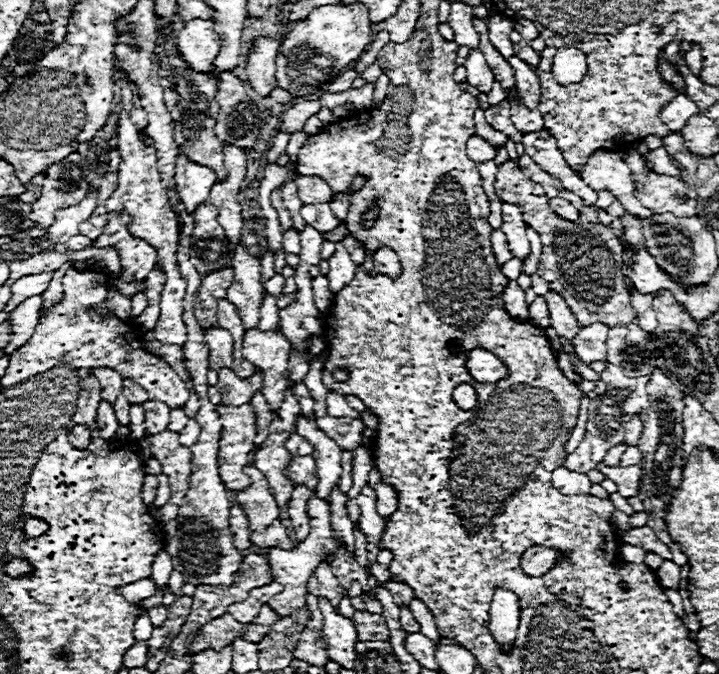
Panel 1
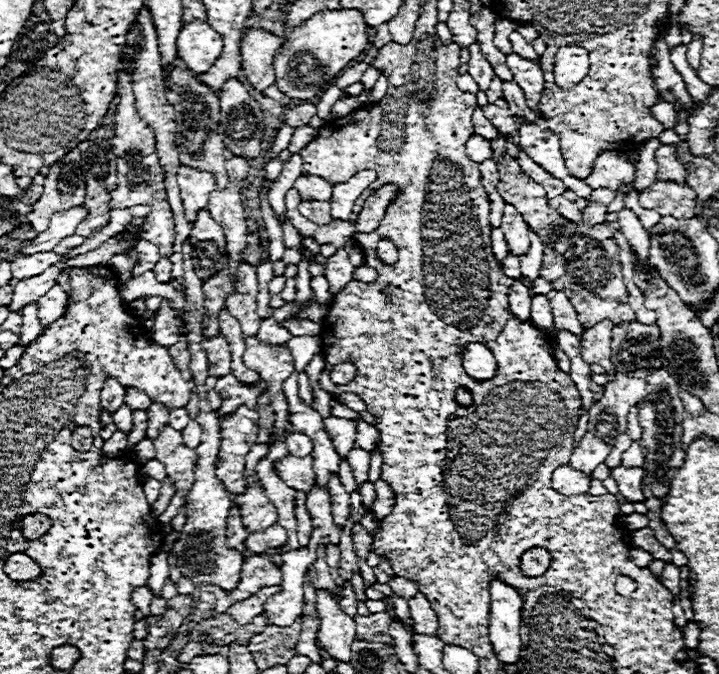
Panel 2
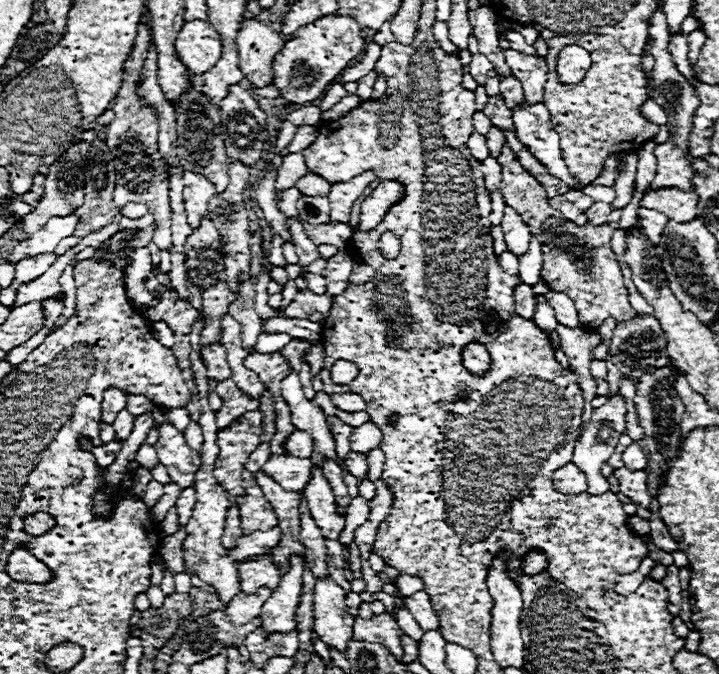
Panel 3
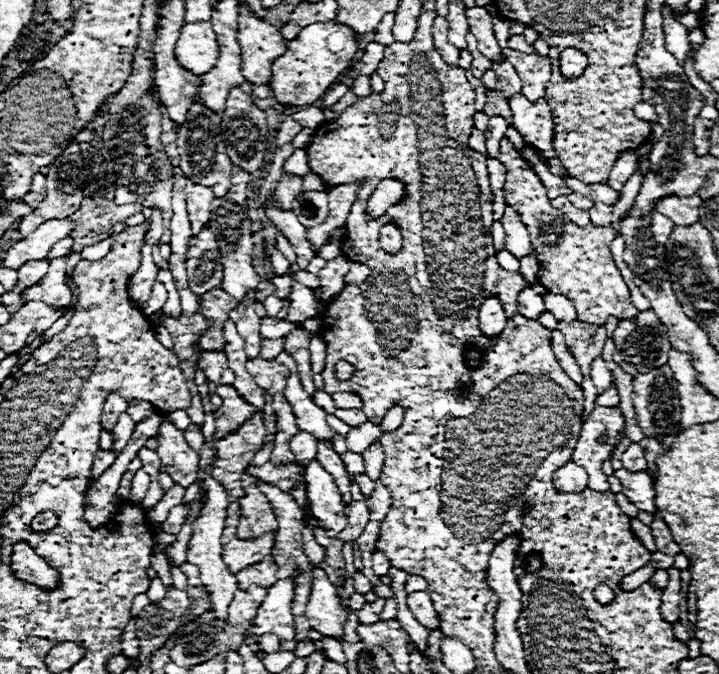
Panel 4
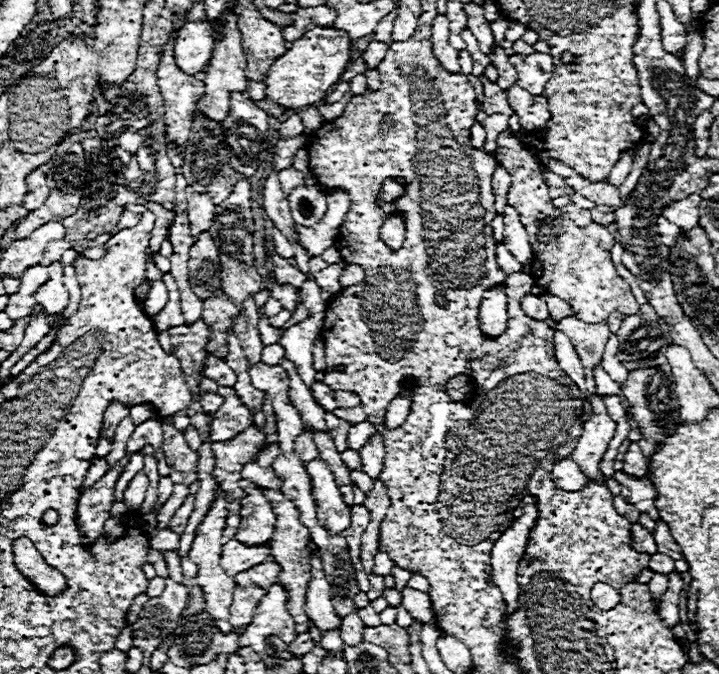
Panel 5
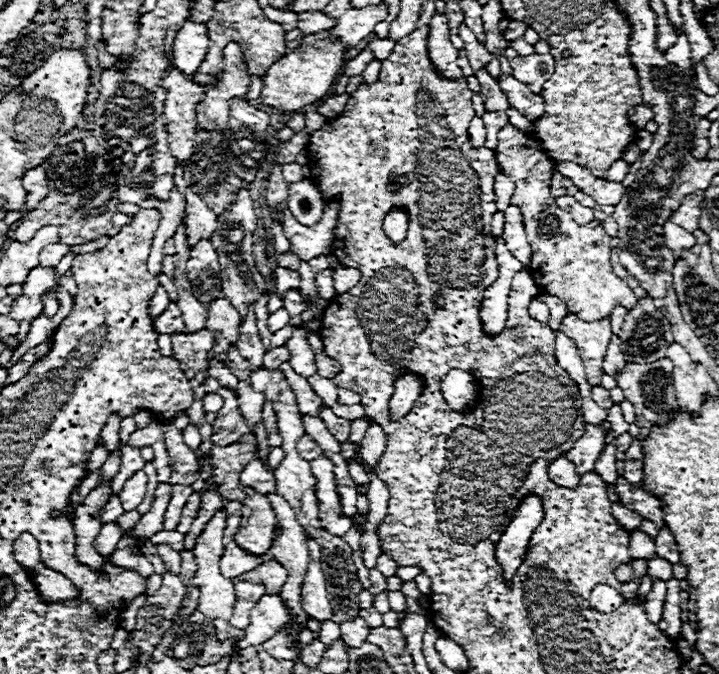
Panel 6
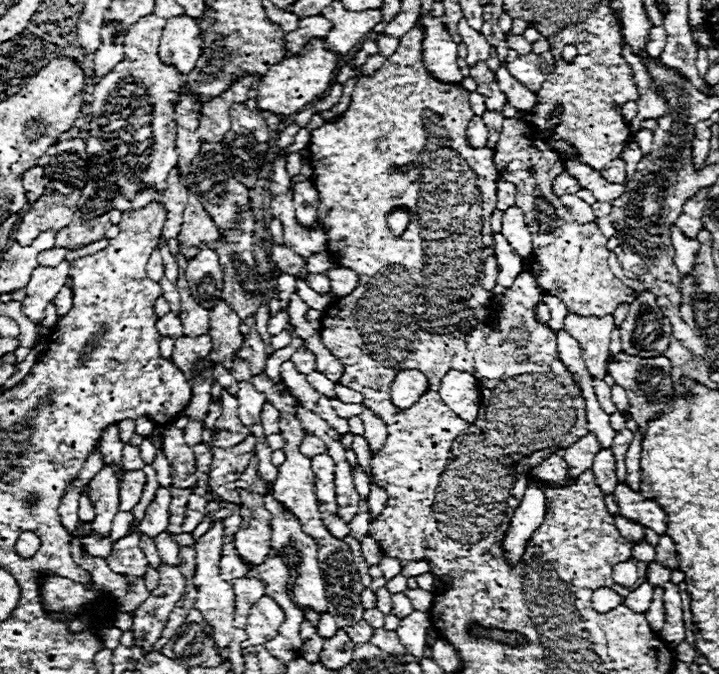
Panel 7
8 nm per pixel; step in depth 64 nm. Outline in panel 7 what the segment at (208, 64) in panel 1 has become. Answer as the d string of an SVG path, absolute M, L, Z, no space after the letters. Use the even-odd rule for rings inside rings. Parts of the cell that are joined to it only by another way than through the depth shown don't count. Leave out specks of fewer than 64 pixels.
M178 16L164 28L164 42L160 44L160 58L174 66L180 74L190 74L202 56L202 30L194 18Z

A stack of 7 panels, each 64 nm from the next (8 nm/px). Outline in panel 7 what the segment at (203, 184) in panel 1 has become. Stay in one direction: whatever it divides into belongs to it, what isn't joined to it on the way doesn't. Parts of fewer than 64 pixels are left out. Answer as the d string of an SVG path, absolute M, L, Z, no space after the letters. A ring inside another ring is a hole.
M190 192L190 200L188 200L188 206L184 210L182 232L178 236L182 252L190 260L198 252L200 244L210 244L216 238L218 238L216 224L210 220L210 216L204 210L204 206L200 204L198 196Z

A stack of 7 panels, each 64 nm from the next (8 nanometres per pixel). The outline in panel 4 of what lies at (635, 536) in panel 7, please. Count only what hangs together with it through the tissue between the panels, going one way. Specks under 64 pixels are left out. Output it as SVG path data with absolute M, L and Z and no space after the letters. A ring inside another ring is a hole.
M620 492L620 494L616 494L616 502L618 502L618 506L620 506L620 510L626 514L626 516L630 516L630 518L634 518L636 514L638 514L638 508Z

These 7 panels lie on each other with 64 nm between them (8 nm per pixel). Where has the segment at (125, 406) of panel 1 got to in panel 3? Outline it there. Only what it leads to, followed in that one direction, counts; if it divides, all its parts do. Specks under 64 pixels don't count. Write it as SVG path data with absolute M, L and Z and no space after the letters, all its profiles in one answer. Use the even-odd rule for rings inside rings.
M124 408L124 410L118 412L118 416L116 416L116 420L114 420L112 426L114 426L114 430L116 430L116 436L118 436L120 440L126 440L126 438L130 436L132 428L134 428L134 416Z

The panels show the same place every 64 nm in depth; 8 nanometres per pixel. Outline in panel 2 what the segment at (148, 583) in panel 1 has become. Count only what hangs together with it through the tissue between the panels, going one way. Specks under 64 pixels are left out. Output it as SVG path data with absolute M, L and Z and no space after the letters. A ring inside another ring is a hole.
M148 586L134 588L134 590L132 590L132 602L134 602L134 606L136 606L144 616L148 616L148 612L150 612L152 597L153 592Z

